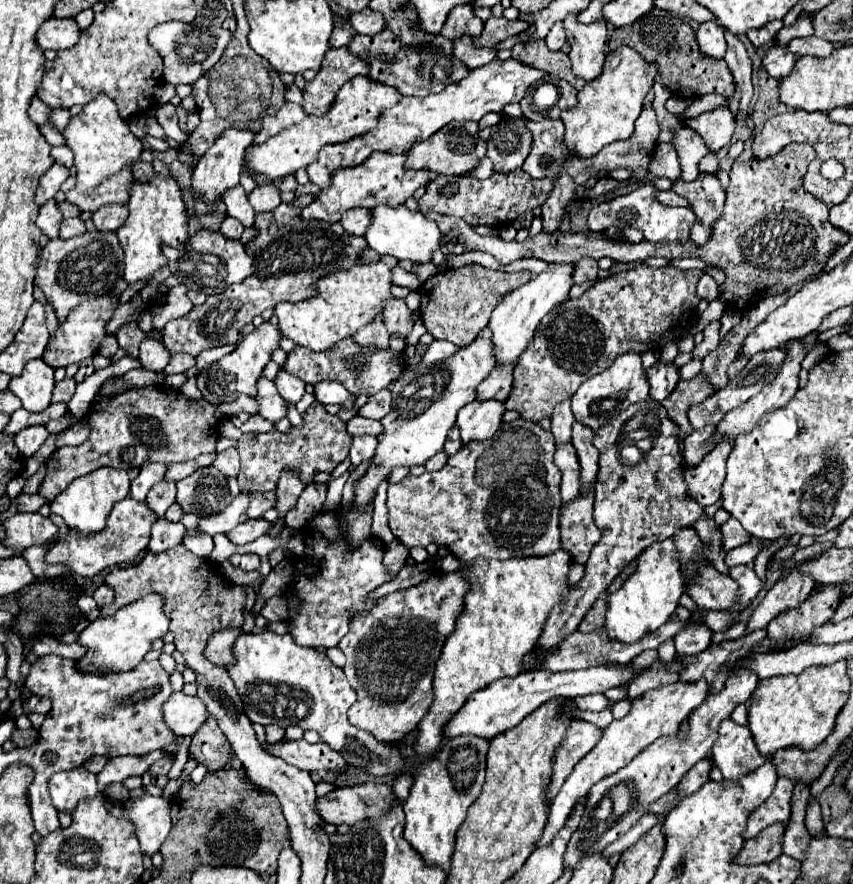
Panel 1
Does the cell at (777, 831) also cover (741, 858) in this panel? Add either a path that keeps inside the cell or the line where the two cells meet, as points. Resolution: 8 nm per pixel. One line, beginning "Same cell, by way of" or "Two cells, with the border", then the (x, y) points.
Same cell, by way of (759, 847)

